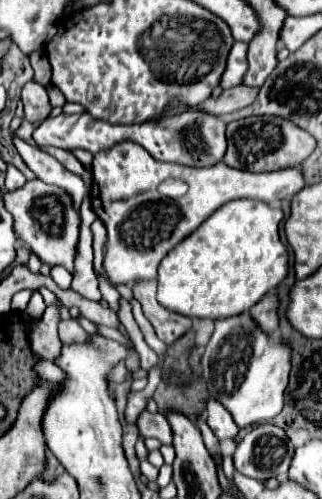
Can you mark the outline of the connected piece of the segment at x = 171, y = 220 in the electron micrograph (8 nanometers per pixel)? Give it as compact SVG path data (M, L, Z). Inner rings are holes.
M131 140L119 142L109 150L99 152L91 164L93 184L91 202L95 214L107 228L105 270L113 282L133 284L135 280L157 278L157 266L181 240L185 240L201 222L205 222L219 206L235 198L255 198L267 204L287 200L291 203L303 186L301 168L283 168L275 172L245 172L233 170L219 162L209 168L187 168L153 160L147 150ZM165 178L181 178L189 184L189 192L181 198L159 194L157 186Z

